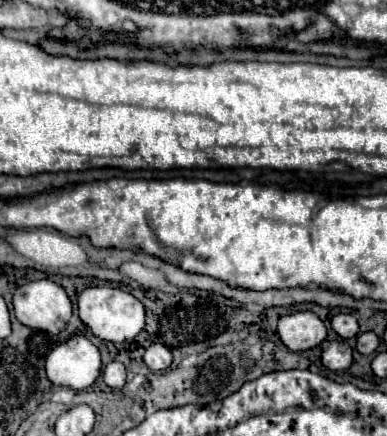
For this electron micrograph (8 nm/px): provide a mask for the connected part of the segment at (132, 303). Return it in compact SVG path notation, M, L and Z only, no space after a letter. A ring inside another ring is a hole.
M94 286L86 288L80 298L78 298L78 314L82 322L100 338L106 342L124 342L132 340L142 328L146 320L146 312L142 302L132 296L130 292L122 288L112 288L112 286Z

